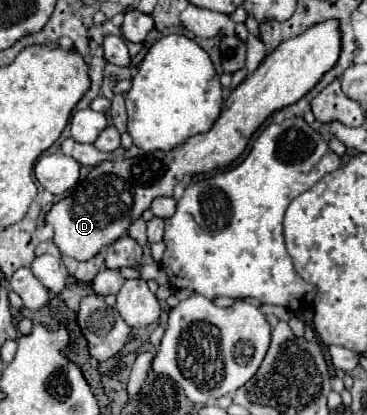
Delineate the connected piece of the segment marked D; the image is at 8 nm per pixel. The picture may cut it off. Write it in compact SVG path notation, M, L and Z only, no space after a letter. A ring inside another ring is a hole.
M330 19L304 31L304 35L284 41L274 49L264 63L246 77L224 101L224 109L208 133L194 135L170 151L154 151L144 157L124 161L104 161L96 165L88 177L62 201L58 201L46 221L54 227L54 243L58 249L78 261L88 261L102 247L128 233L128 227L138 219L156 197L172 197L174 187L184 175L212 171L230 165L242 155L252 133L274 111L302 99L324 75L332 69L340 55L340 25ZM246 131L246 137L240 133Z

